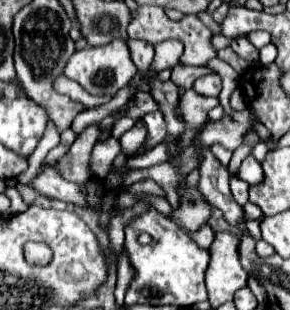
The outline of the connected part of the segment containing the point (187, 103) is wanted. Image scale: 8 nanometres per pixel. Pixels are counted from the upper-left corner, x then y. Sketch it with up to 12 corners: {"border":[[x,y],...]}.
{"border":[[187,89],[181,95],[181,113],[187,127],[207,121],[217,97]]}

